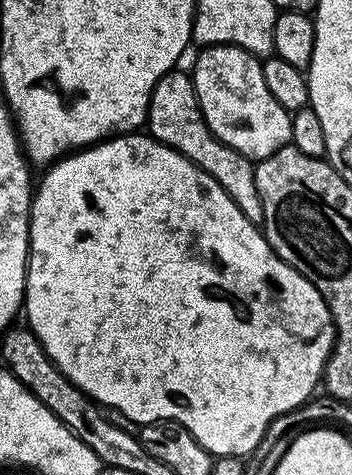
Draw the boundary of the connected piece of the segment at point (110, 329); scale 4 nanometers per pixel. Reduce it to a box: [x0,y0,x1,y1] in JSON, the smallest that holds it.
[25,134,335,458]

